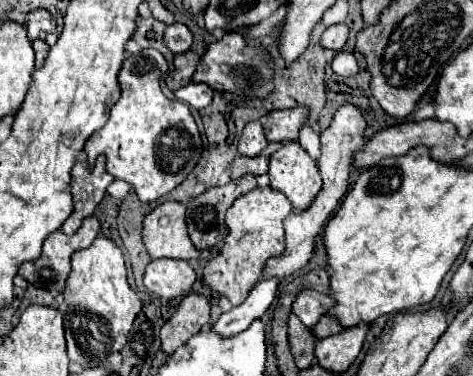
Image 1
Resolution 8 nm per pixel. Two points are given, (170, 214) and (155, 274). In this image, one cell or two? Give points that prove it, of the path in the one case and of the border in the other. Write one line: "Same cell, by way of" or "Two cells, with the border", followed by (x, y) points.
Two cells, with the border (153, 259), (175, 258), (184, 259), (189, 262), (192, 262)

